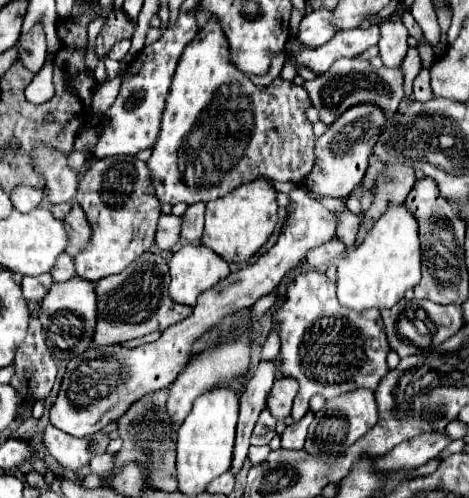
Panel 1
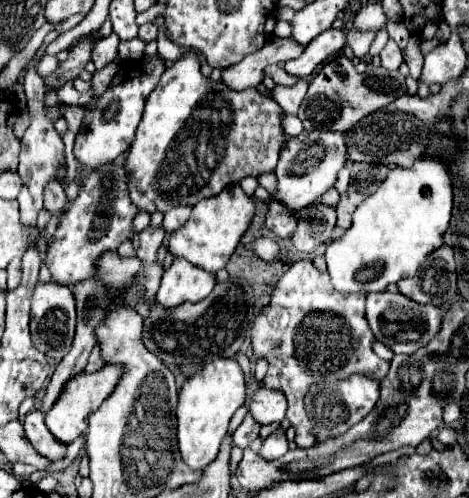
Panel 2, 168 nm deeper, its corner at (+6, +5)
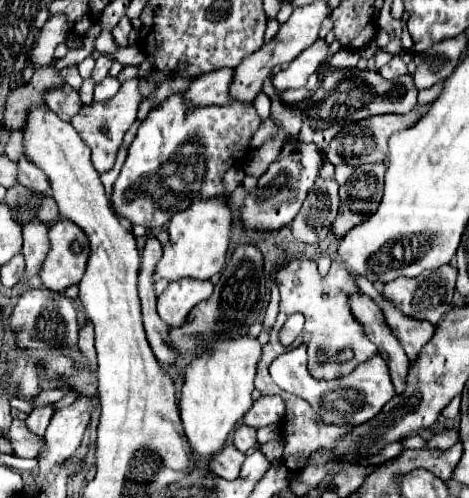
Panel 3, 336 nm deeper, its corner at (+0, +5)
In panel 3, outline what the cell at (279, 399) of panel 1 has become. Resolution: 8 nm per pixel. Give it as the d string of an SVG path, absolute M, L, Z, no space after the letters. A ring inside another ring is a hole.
M262 396L252 404L252 408L242 418L242 422L246 426L262 428L268 424L280 424L284 416L286 416L286 408L280 396Z

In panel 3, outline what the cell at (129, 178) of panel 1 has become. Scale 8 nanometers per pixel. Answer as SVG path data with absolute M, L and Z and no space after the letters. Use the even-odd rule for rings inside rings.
M58 220L48 228L50 252L40 268L40 280L44 288L64 292L68 286L78 284L86 258L90 254L88 238L70 220Z

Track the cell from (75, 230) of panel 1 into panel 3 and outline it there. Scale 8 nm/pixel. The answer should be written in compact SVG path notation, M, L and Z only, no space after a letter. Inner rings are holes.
M24 156L18 158L18 182L40 194L48 194L48 188L50 188L46 174Z

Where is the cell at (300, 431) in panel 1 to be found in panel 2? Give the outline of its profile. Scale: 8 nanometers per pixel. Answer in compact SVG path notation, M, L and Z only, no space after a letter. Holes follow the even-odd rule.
M278 428L276 432L272 432L272 434L264 440L264 444L262 444L262 448L260 448L258 454L260 454L262 458L280 458L286 450L288 450L286 432L284 432L282 428Z

